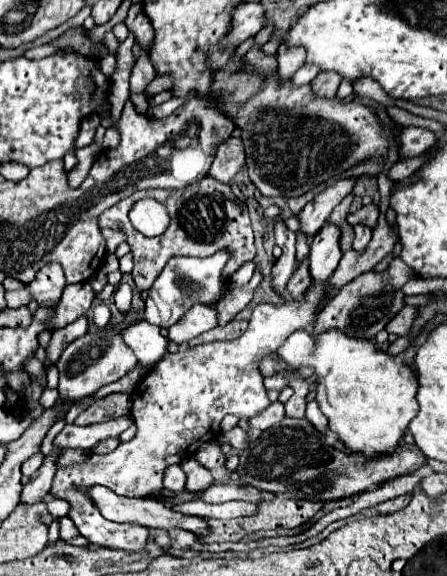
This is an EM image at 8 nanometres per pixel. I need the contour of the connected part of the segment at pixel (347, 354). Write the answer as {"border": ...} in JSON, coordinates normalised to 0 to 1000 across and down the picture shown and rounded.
{"border":[[[669,571],[620,606],[620,613],[660,641],[705,637],[705,648],[714,655],[709,658],[709,700],[718,703],[718,714],[736,727],[736,745],[745,752],[754,752],[754,759],[767,766],[776,786],[808,786],[808,790],[817,790],[817,797],[830,797],[839,790],[879,786],[893,776],[897,759],[906,755],[919,727],[937,717],[937,703],[928,693],[933,658],[924,655],[915,637],[893,634],[884,627],[884,620],[875,620],[857,609],[843,609],[834,592],[799,592],[799,589],[772,585],[767,578],[754,578],[754,575],[723,578],[718,585],[705,589],[700,578]]]}

